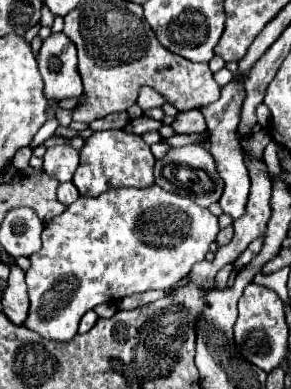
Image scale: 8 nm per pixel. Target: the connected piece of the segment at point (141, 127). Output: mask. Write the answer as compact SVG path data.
M142 115L142 117L138 117L138 119L132 119L123 130L142 135L142 133L148 133L148 131L158 131L160 127L164 127L162 121L154 121L154 119L150 119L150 117L144 117L144 115Z

